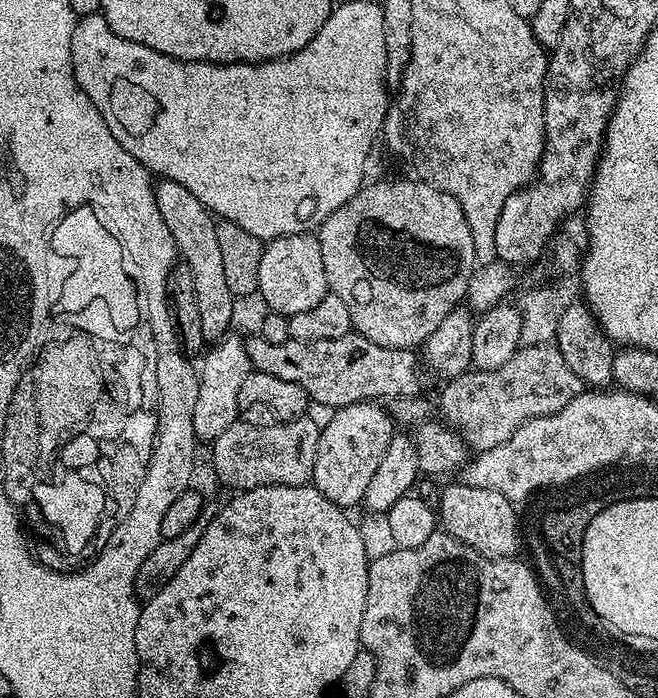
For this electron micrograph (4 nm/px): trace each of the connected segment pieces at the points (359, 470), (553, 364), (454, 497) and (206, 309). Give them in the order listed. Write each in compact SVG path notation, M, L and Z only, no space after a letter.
M376 402L351 404L345 408L337 408L329 416L332 417L326 422L323 421L320 430L318 458L314 458L311 483L339 508L352 510L355 504L359 505L363 501L366 486L370 486L372 475L382 463L382 454L386 454L386 446L390 446L390 438L394 434L394 423L387 411Z
M552 342L521 346L514 358L498 366L498 370L469 370L447 381L443 387L444 393L438 397L443 423L459 433L473 453L485 452L506 442L527 420L562 410L586 388L578 374L566 366L566 358L562 358Z
M463 482L445 483L438 507L438 524L443 531L458 542L470 546L478 554L491 560L507 560L517 553L514 546L522 546L520 522L512 522L517 516L516 507L498 490L482 490L482 486L470 486Z
M161 179L154 188L158 214L162 214L162 222L166 222L166 230L170 230L170 238L174 238L179 259L190 266L190 275L194 277L194 295L198 301L198 315L202 317L202 338L206 342L215 342L229 335L232 319L236 316L237 297L230 294L230 286L226 282L226 266L222 262L222 250L218 246L217 221L186 186L178 186L178 182Z

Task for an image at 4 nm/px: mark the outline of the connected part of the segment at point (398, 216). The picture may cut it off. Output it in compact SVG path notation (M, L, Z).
M411 178L412 180L380 180L377 184L365 183L363 188L350 198L326 222L322 222L318 229L320 245L322 246L322 266L326 266L326 282L328 290L338 294L342 302L346 302L346 307L350 309L350 322L353 329L359 336L370 338L370 342L378 342L378 346L387 348L411 348L419 349L434 330L438 330L438 325L446 314L450 314L467 297L470 286L470 274L478 266L476 263L476 251L474 250L474 238L470 235L470 226L466 223L466 214L462 214L462 206L458 206L458 198L438 190L432 184L427 184L425 180Z

